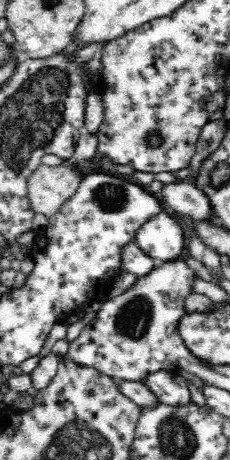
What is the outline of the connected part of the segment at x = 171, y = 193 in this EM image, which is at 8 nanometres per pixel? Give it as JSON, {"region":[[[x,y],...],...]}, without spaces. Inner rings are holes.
{"region":[[[169,182],[159,190],[163,204],[174,210],[175,214],[190,215],[201,221],[209,209],[209,201],[194,183]]]}

